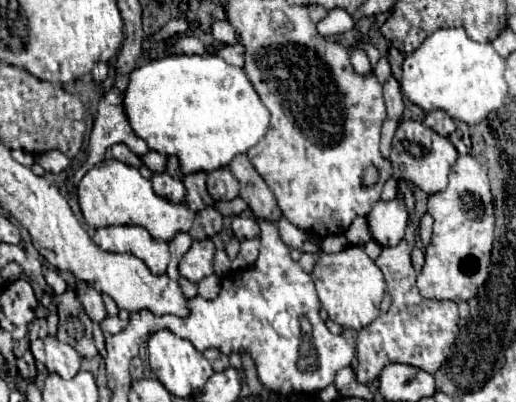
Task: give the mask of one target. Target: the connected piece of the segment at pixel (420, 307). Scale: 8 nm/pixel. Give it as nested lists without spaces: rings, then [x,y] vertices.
[[[402,179],[396,183],[396,189],[398,189],[398,193],[402,193],[406,209],[410,213],[410,225],[406,229],[404,239],[394,247],[382,247],[382,253],[376,259],[376,265],[382,269],[382,273],[386,277],[392,305],[390,305],[388,313],[376,317],[370,325],[360,329],[360,333],[358,333],[356,377],[360,383],[368,383],[368,381],[376,379],[388,363],[408,363],[408,365],[420,367],[428,373],[434,373],[444,363],[448,349],[458,335],[456,303],[454,301],[430,301],[430,299],[424,299],[418,295],[418,287],[416,287],[418,273],[414,271],[414,267],[410,263],[410,253],[414,249],[414,231],[416,231],[416,227],[414,227],[414,195],[412,195],[410,185]]]

